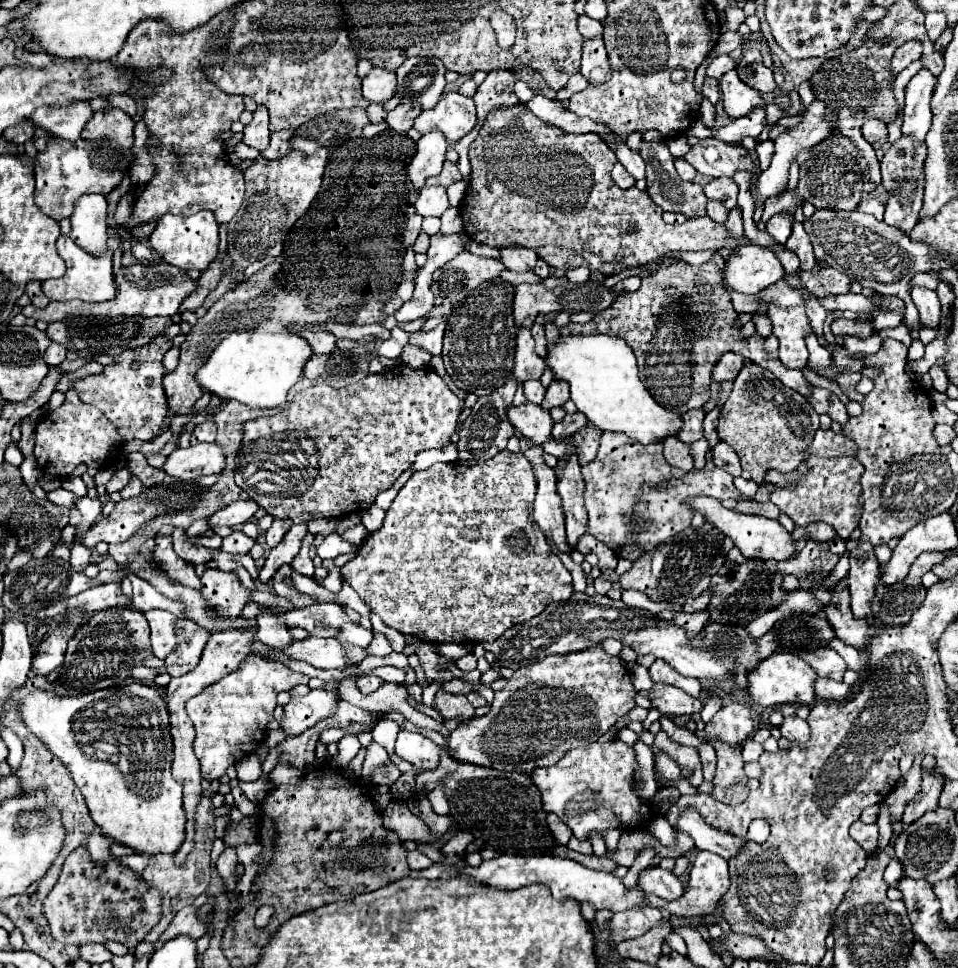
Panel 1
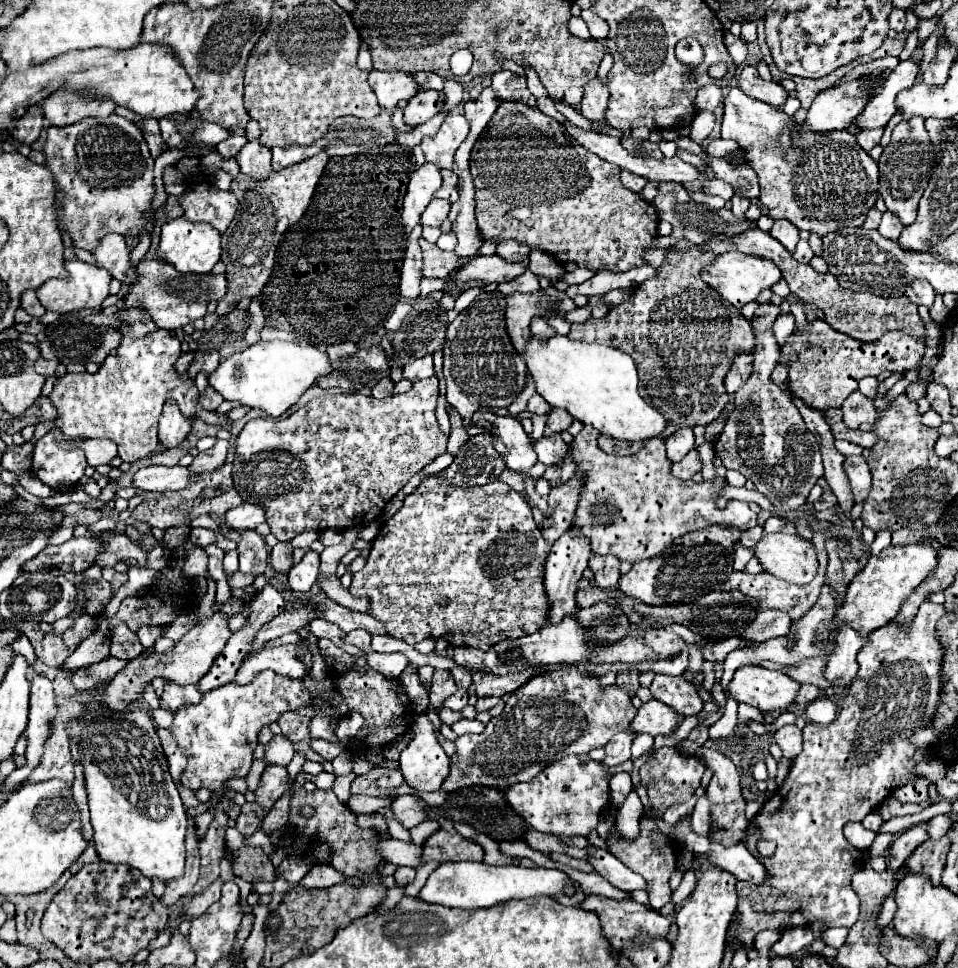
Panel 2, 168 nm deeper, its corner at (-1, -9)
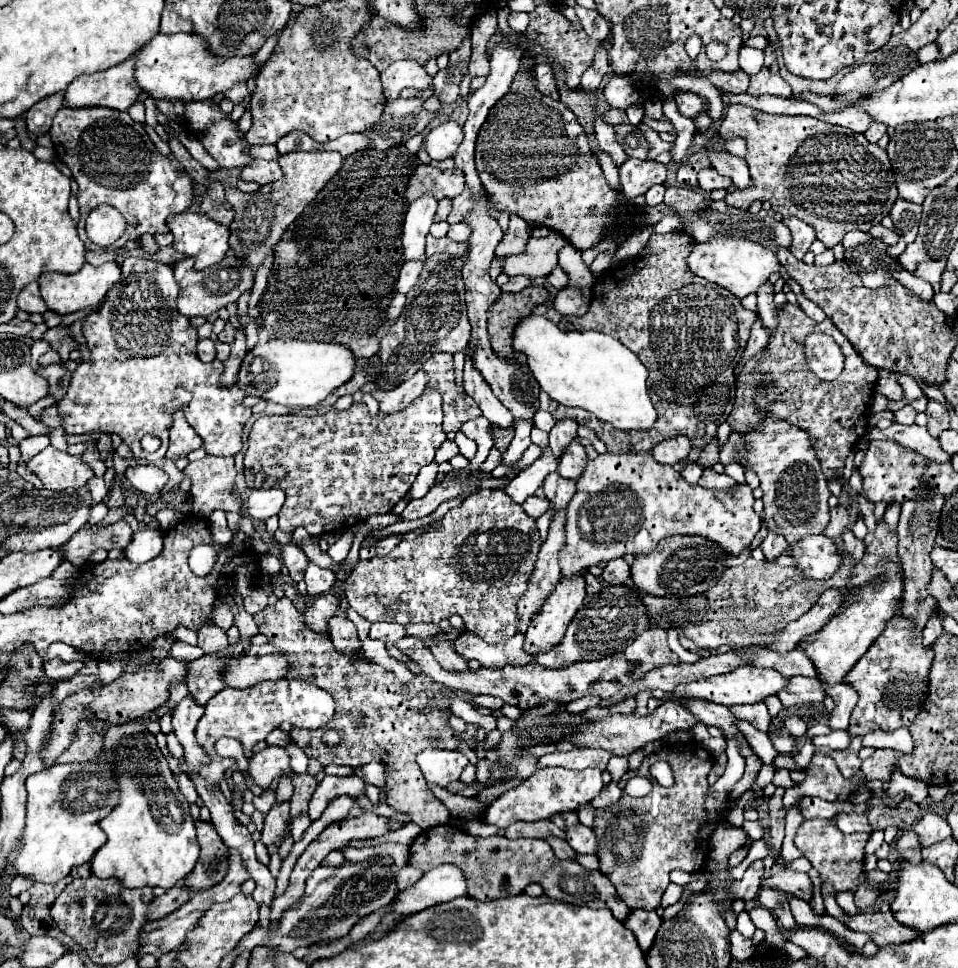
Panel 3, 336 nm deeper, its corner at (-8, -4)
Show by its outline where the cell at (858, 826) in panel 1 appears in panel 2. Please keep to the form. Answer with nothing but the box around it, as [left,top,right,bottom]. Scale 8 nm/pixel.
[844,822,876,852]

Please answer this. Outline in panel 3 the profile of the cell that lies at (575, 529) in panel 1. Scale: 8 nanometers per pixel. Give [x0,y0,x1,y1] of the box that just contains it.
[525,573,585,653]

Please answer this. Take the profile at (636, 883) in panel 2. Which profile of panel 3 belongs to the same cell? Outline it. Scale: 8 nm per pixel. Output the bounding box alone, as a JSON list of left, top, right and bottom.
[567,825,597,855]

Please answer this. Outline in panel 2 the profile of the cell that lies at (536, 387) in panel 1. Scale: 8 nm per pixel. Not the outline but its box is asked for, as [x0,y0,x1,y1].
[528,394,552,416]

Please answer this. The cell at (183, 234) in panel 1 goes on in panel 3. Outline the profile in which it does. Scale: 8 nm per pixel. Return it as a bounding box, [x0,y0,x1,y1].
[167,213,229,269]

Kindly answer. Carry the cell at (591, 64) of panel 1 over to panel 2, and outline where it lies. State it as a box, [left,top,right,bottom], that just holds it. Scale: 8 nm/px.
[580,78,608,134]

